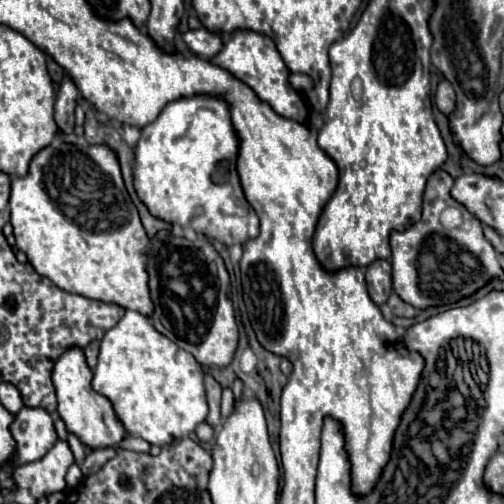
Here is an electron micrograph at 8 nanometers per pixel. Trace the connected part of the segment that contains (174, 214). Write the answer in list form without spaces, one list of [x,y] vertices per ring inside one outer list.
[[[195,94],[169,102],[157,120],[143,128],[143,134],[135,148],[135,190],[141,202],[157,218],[163,218],[171,224],[191,226],[195,232],[205,234],[211,240],[219,240],[225,246],[245,244],[249,238],[259,234],[259,218],[247,202],[239,174],[237,174],[237,156],[239,156],[239,136],[231,122],[231,108],[221,96]]]

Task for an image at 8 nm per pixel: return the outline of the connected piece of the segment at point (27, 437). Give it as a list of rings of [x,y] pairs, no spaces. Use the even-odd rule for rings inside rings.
[[[21,408],[15,414],[15,420],[9,426],[9,430],[15,440],[15,452],[9,466],[21,466],[21,464],[41,460],[57,440],[53,418],[45,410]],[[23,422],[27,424],[27,428],[21,432],[19,426]]]

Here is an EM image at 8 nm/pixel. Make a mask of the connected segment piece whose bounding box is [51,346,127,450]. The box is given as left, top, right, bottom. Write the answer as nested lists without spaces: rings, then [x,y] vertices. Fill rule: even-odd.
[[[79,346],[67,348],[57,358],[57,362],[53,366],[53,372],[51,372],[51,378],[53,378],[53,386],[55,386],[55,394],[57,394],[57,404],[59,404],[57,412],[65,420],[67,430],[73,432],[75,436],[79,436],[79,440],[85,446],[89,446],[93,450],[107,448],[107,446],[117,446],[127,436],[121,422],[117,422],[117,416],[113,414],[111,402],[91,388],[93,372],[87,366],[83,348],[79,348]]]

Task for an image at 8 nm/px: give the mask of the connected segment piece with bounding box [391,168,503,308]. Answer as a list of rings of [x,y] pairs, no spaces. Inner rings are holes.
[[[435,170],[425,186],[423,194],[423,216],[405,232],[391,232],[391,268],[393,268],[393,288],[407,304],[415,308],[427,306],[453,306],[461,298],[477,292],[489,278],[503,276],[497,262],[497,254],[491,242],[483,236],[481,222],[457,200],[451,198],[449,190],[453,178],[445,170]],[[447,206],[455,206],[463,214],[463,224],[459,228],[447,230],[441,226],[439,216]]]

